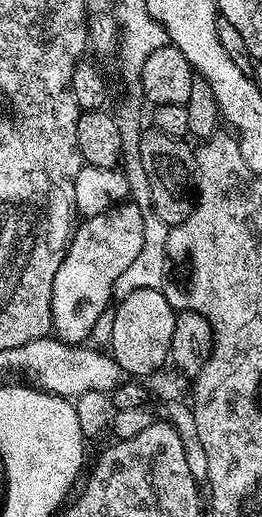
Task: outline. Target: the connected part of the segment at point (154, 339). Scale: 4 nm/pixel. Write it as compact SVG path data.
M139 287L121 298L112 313L114 327L110 355L124 370L125 376L148 377L159 372L159 367L170 359L170 341L174 337L174 321L178 314L170 305L167 294L156 287Z

